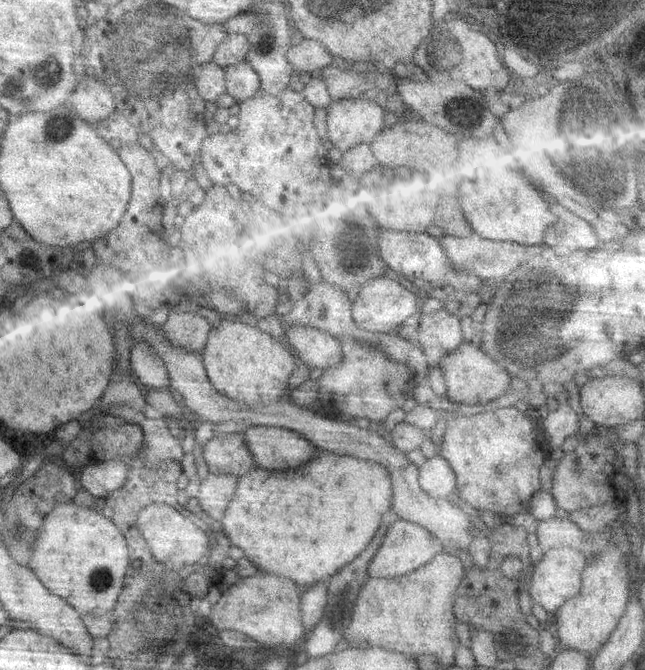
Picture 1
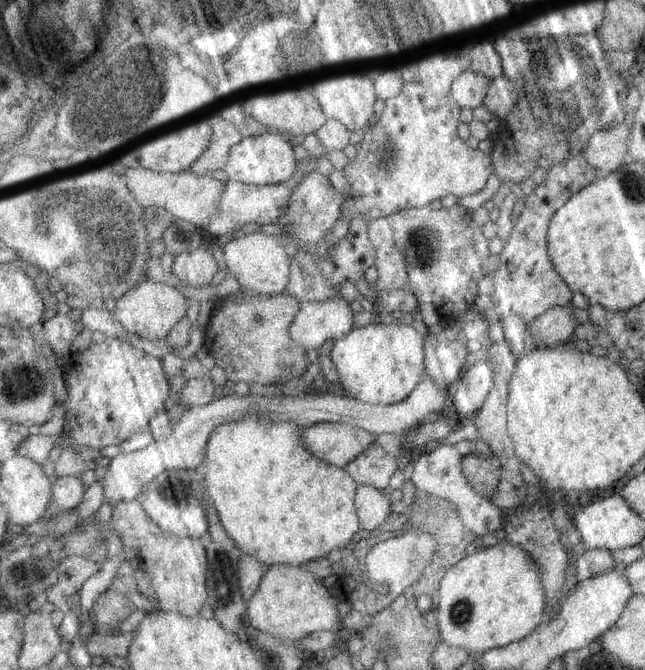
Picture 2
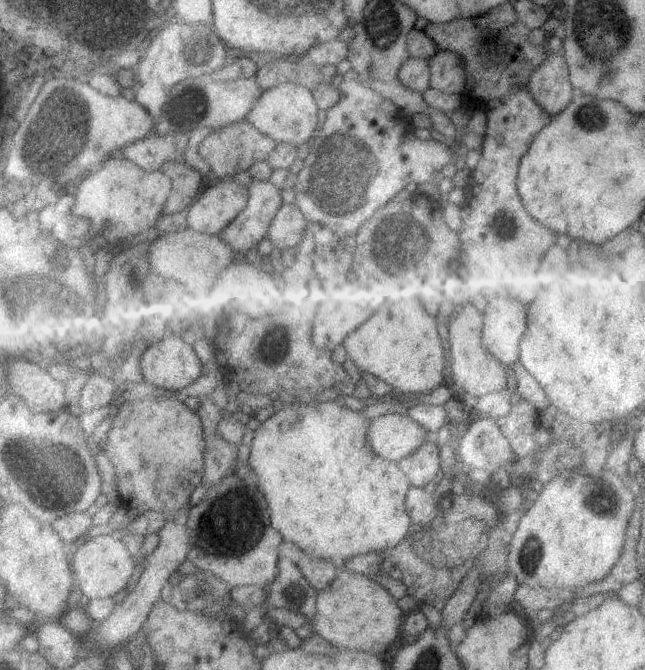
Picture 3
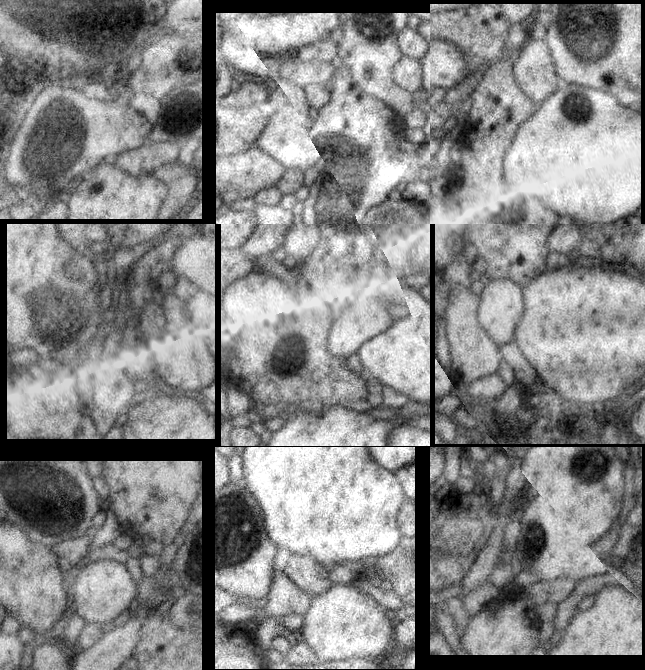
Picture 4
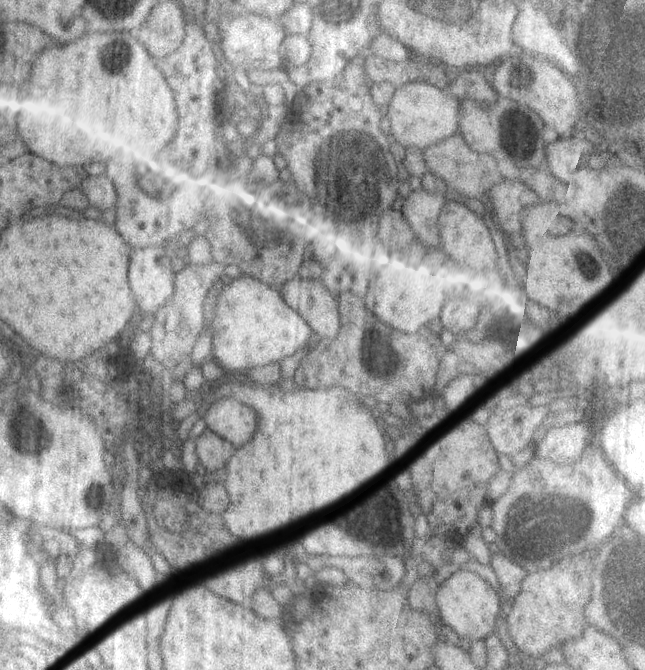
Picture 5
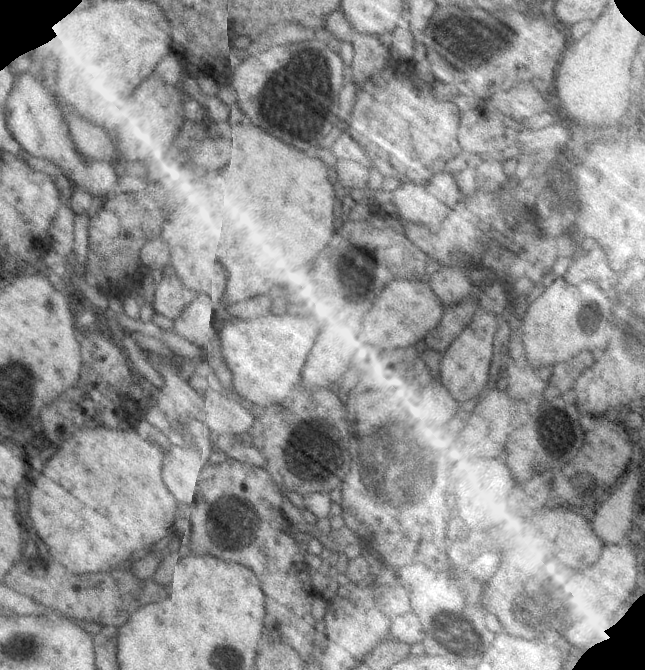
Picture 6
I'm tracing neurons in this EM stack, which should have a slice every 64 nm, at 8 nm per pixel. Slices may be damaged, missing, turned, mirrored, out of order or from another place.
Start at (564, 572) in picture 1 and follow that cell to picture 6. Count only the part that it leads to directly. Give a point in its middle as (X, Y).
(371, 3)

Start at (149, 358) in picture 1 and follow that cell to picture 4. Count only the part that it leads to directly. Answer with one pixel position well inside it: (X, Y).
(502, 304)

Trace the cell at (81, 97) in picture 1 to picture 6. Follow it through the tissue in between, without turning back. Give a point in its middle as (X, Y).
(279, 664)

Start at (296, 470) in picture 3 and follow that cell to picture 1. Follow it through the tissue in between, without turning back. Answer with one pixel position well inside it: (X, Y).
(304, 524)

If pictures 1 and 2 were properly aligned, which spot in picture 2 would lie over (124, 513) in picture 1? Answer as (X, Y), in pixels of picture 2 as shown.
(456, 546)

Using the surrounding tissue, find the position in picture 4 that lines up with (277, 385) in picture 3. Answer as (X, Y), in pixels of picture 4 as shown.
(292, 396)

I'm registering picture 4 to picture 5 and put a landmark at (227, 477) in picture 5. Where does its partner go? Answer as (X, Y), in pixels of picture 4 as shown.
(398, 501)

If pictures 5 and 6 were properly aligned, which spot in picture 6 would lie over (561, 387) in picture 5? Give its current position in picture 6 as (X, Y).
(544, 152)

